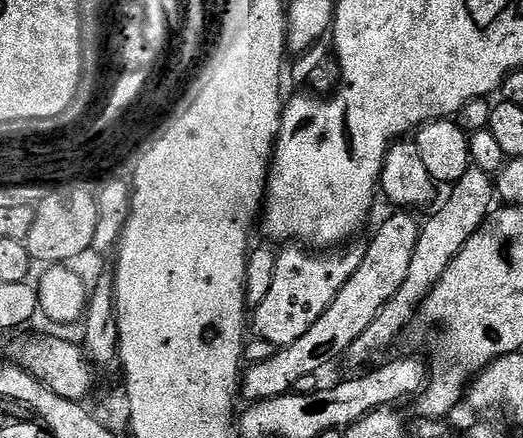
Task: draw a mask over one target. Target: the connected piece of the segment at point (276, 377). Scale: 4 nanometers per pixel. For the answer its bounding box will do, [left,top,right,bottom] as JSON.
[239,211,421,403]

